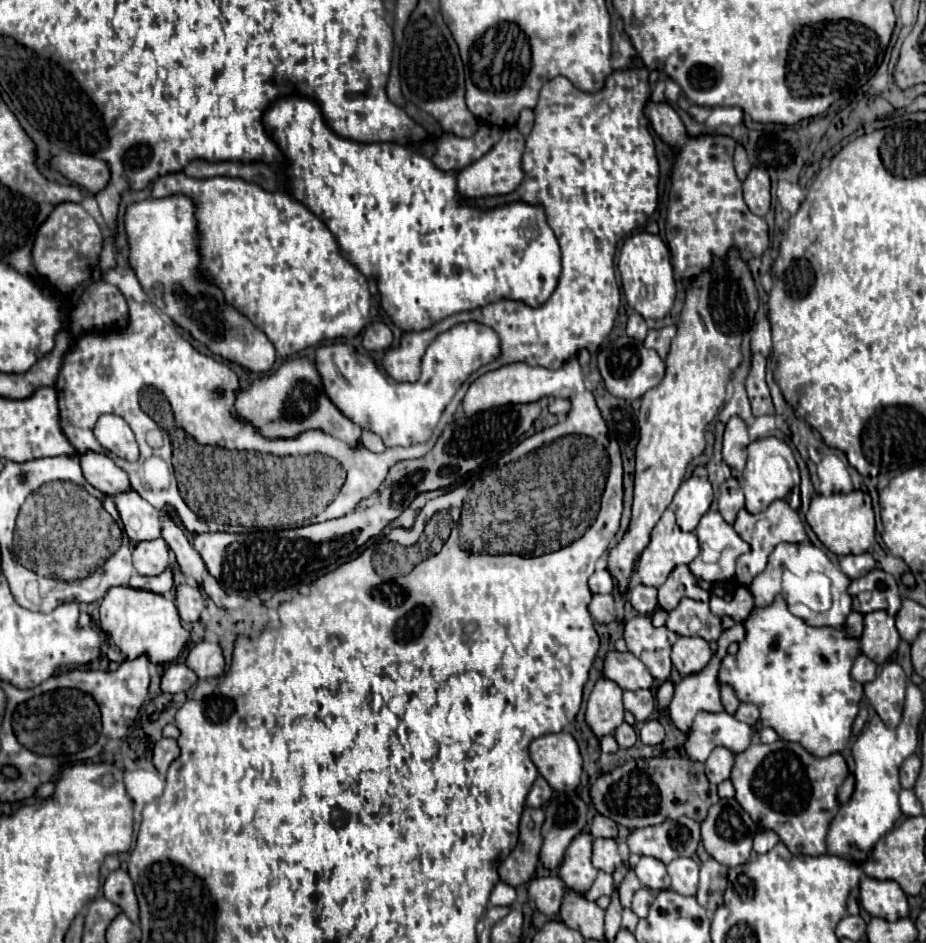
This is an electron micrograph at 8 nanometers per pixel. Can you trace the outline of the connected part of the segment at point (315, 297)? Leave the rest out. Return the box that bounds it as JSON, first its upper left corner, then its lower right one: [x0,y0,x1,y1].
[154,172,370,356]

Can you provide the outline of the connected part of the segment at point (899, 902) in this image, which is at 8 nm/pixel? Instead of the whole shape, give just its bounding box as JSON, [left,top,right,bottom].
[860,876,908,922]

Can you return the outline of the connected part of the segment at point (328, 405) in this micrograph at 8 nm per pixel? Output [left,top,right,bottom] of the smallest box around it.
[236,358,362,446]

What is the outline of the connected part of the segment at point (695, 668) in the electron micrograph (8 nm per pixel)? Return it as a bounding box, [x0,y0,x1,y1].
[672,636,712,676]

